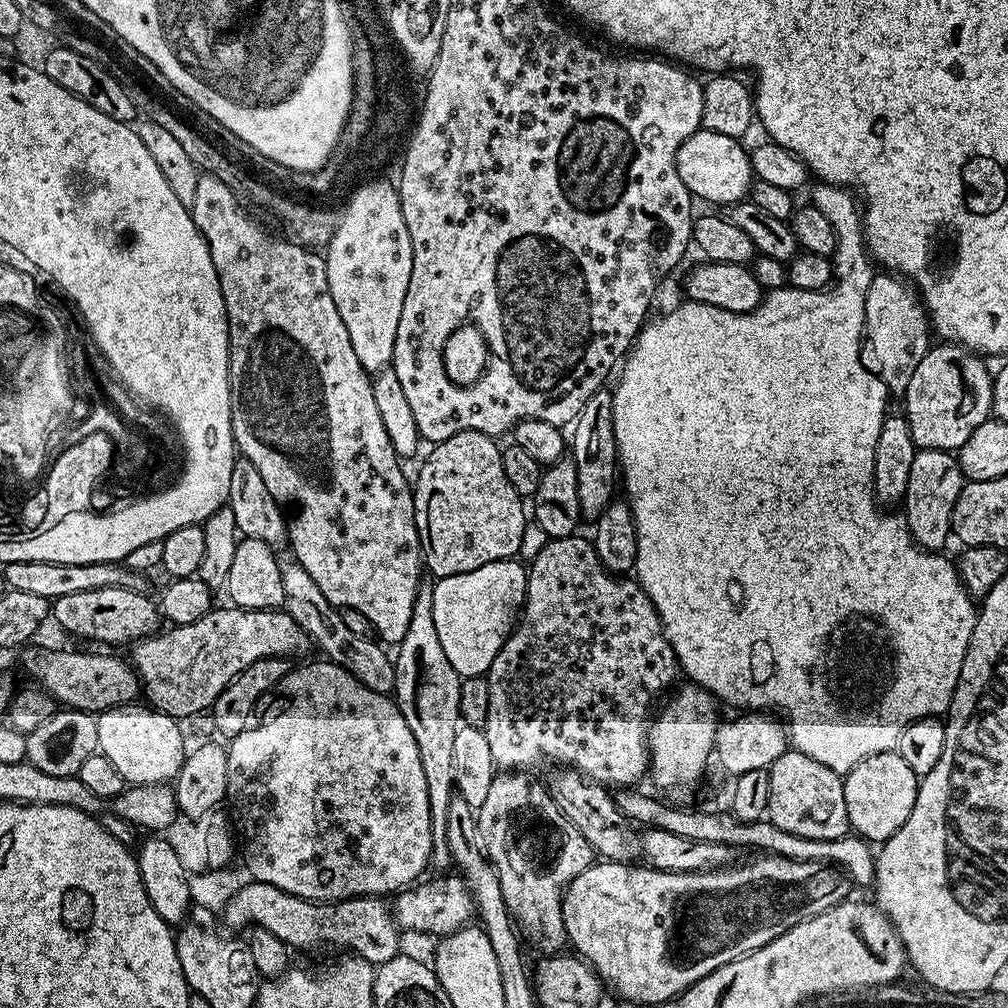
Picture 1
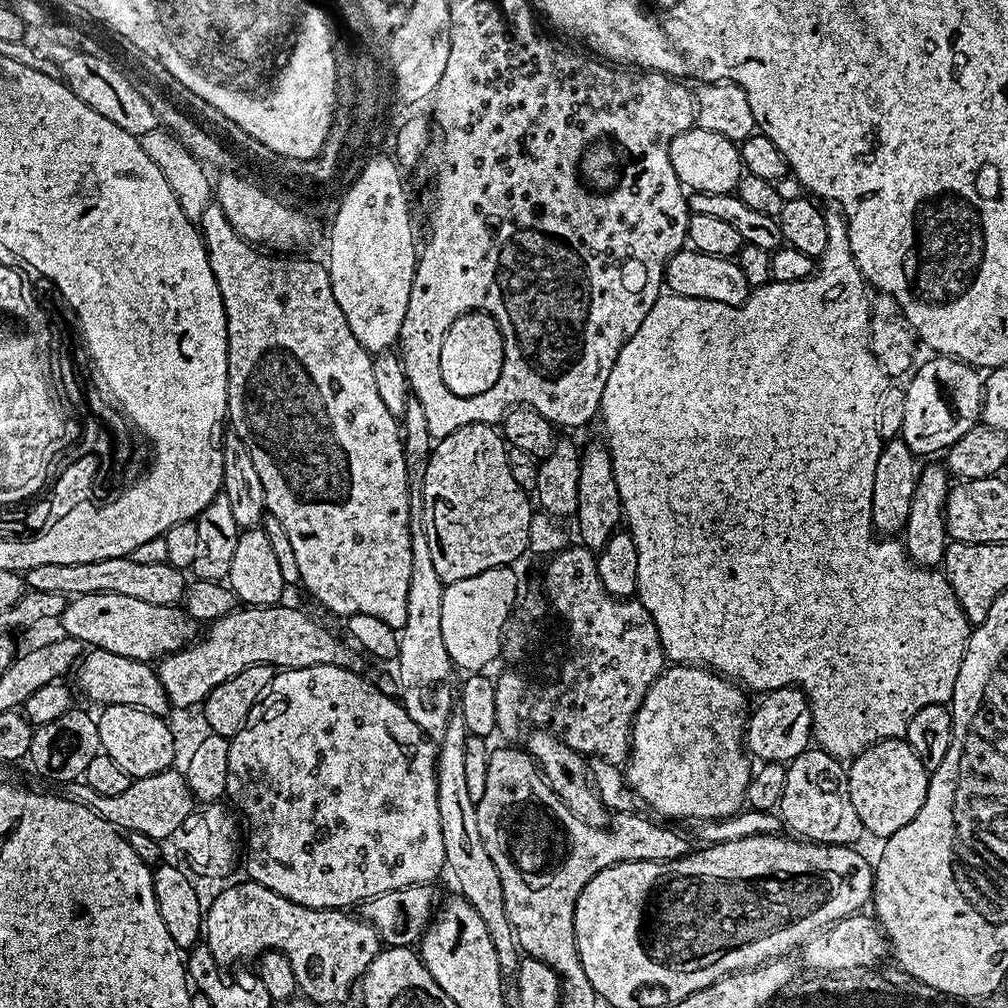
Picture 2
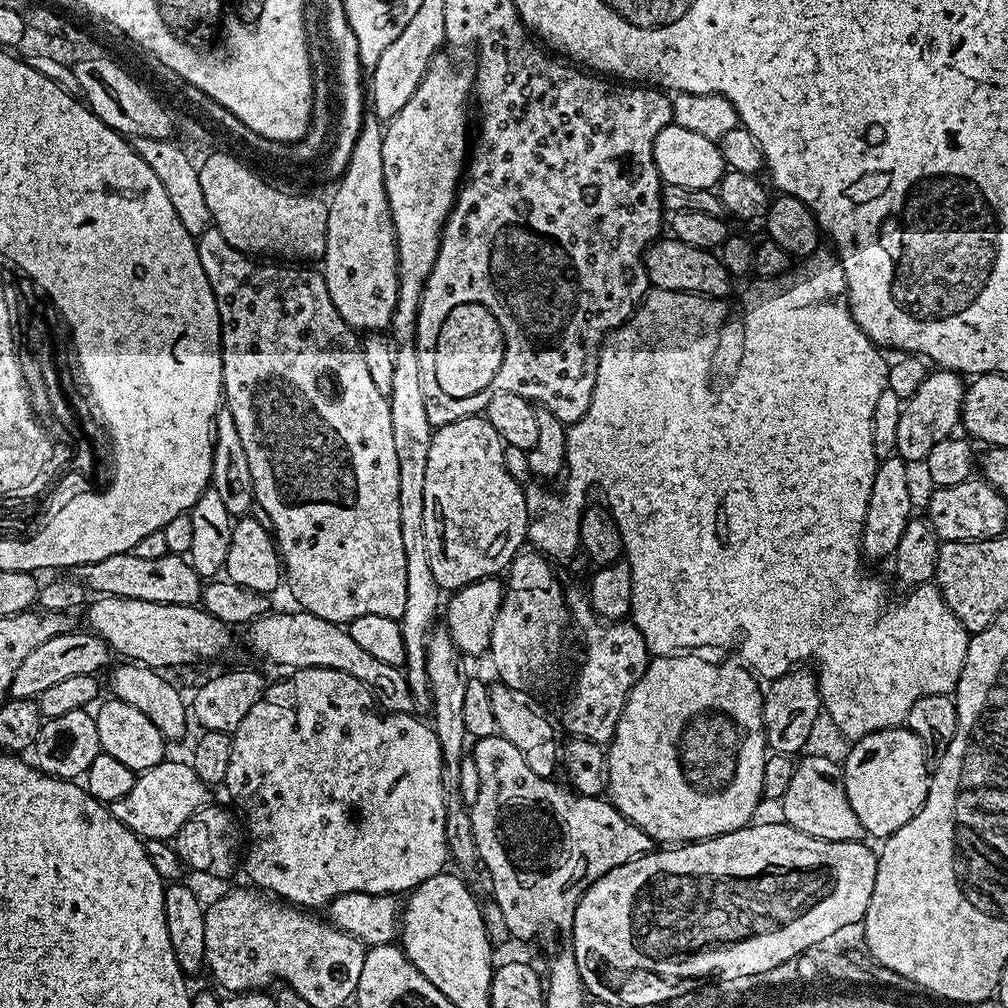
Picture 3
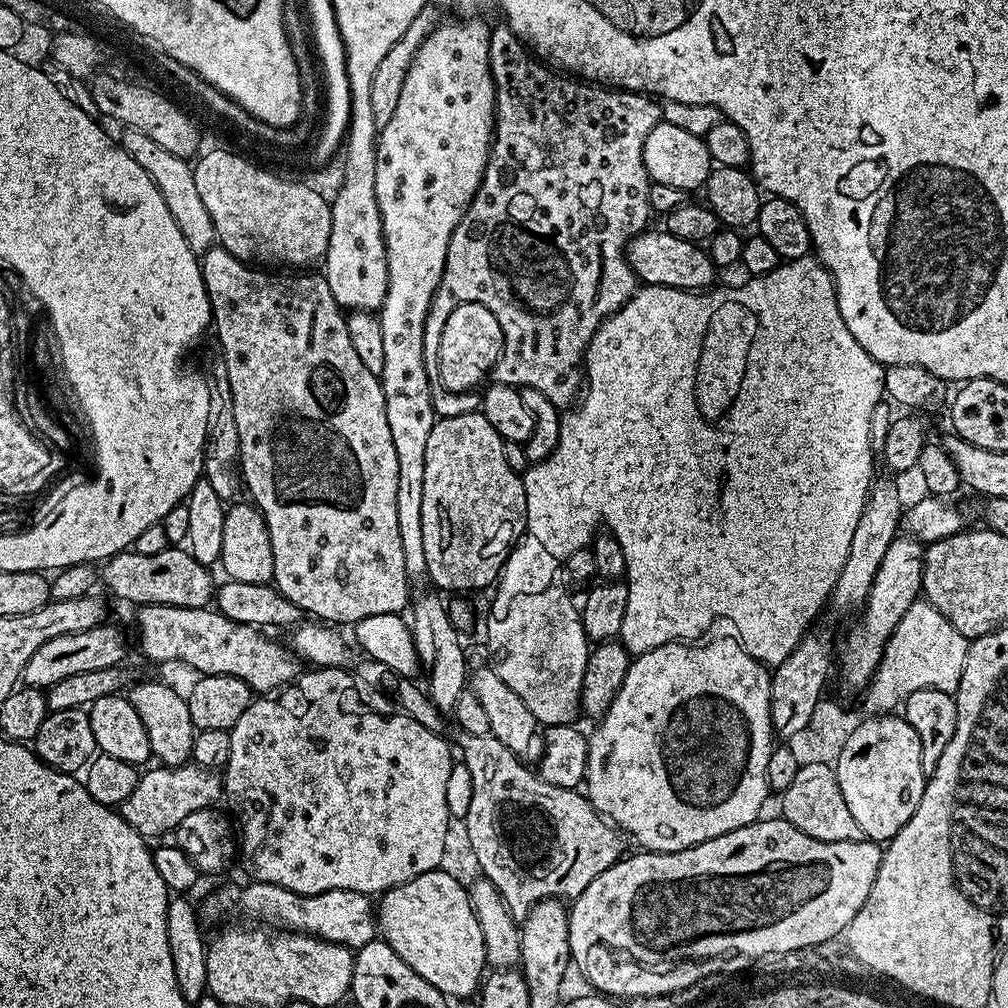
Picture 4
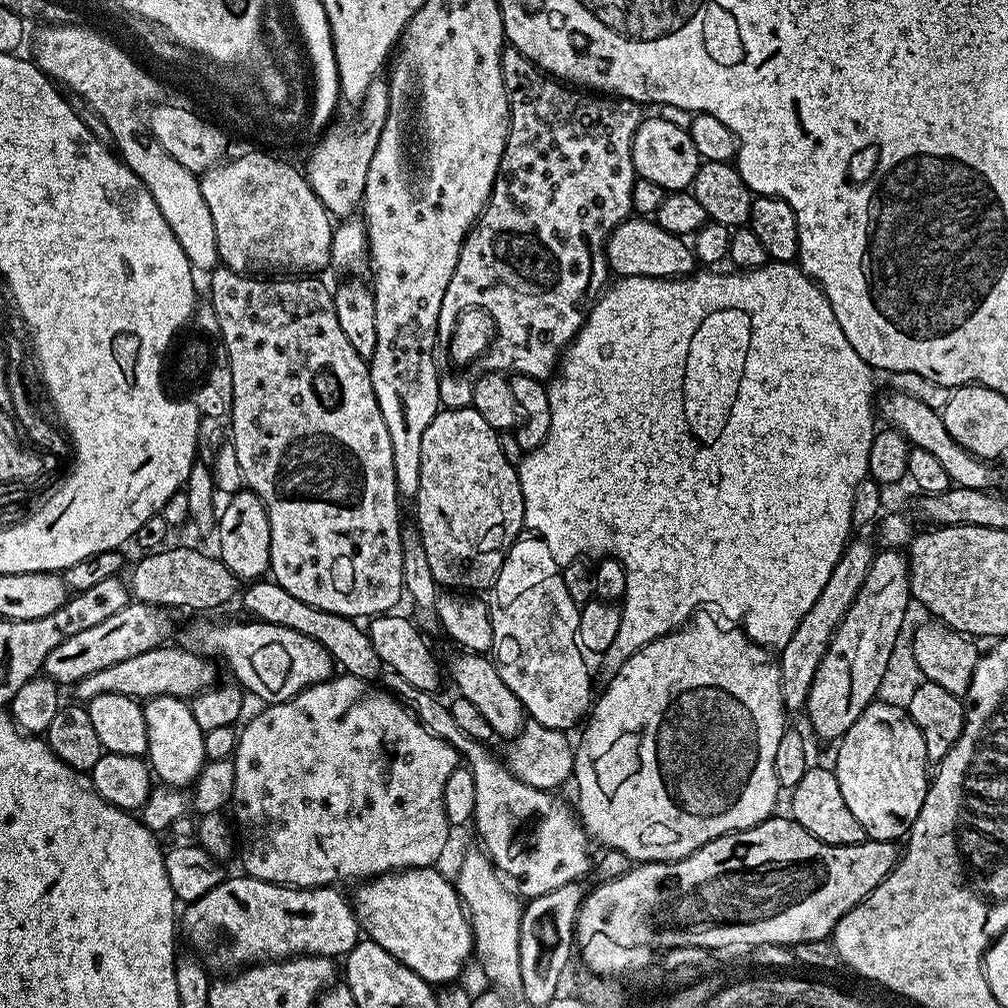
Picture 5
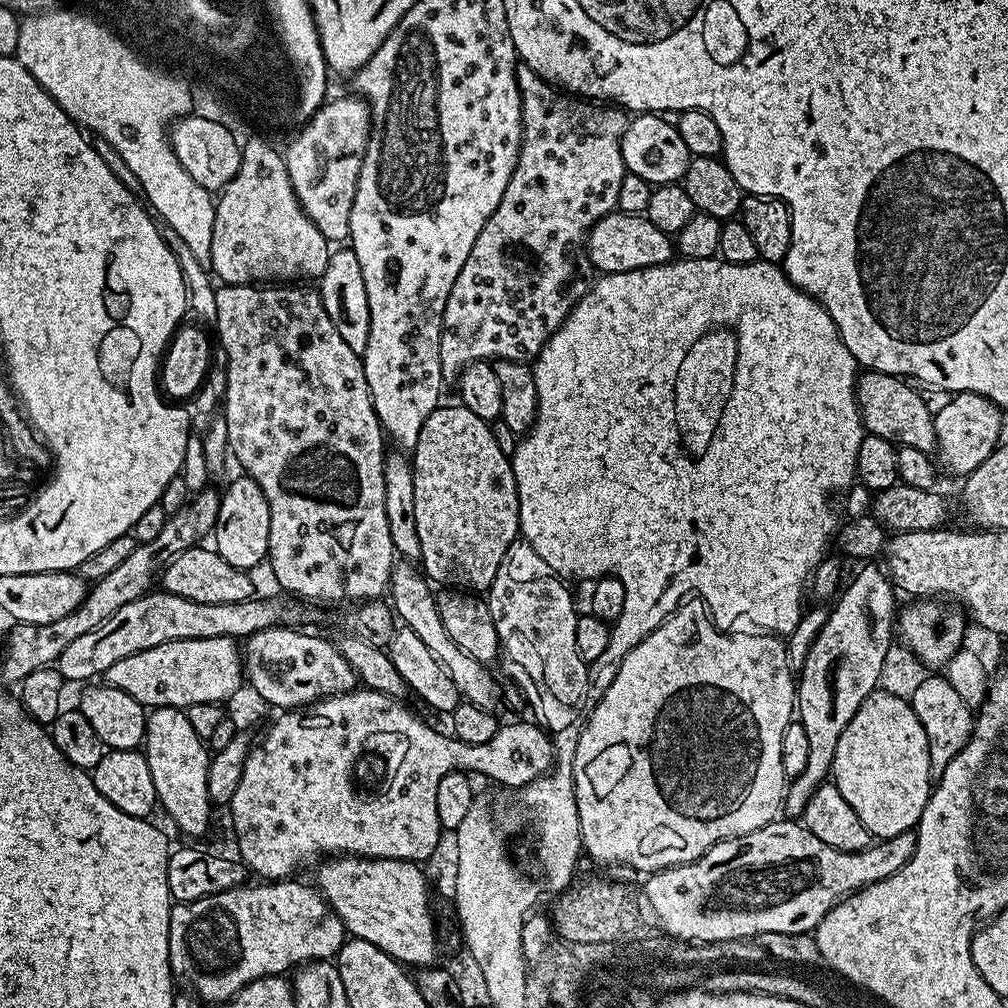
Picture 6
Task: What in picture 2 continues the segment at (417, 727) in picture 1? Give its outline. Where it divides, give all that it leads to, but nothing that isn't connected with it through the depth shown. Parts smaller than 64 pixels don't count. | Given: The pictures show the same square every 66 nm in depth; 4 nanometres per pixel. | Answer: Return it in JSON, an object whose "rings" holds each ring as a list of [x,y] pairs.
{"rings":[[[416,399],[407,401],[402,417],[402,439],[404,442],[404,461],[408,471],[408,525],[412,535],[412,565],[410,566],[410,590],[406,594],[406,622],[398,632],[398,651],[395,663],[400,663],[394,671],[398,689],[398,699],[406,714],[429,738],[438,738],[444,732],[446,722],[454,715],[454,686],[448,679],[454,673],[454,665],[442,642],[442,594],[446,587],[434,571],[430,558],[430,546],[426,546],[424,533],[424,498],[416,489],[424,483],[429,455],[434,447],[434,437],[428,433],[426,416]]]}

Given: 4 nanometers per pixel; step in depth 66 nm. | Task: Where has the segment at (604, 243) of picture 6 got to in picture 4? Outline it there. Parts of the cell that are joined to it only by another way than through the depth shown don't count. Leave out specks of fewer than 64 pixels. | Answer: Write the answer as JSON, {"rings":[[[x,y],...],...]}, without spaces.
{"rings":[[[645,230],[628,243],[628,265],[634,270],[637,281],[645,285],[657,284],[667,288],[704,290],[713,283],[718,269],[701,245],[678,238],[663,230]]]}

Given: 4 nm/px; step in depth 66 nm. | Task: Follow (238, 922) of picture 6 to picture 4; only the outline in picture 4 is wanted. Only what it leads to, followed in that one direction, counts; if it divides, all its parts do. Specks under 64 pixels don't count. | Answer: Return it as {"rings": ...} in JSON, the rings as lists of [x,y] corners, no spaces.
{"rings":[[[248,882],[245,888],[232,884],[229,888],[218,889],[213,896],[208,897],[204,902],[204,908],[202,904],[202,912],[205,917],[208,915],[212,920],[218,919],[219,916],[245,916],[248,919],[245,921],[248,922],[259,922],[261,925],[271,926],[277,930],[304,932],[307,936],[317,936],[335,944],[344,944],[353,950],[366,946],[378,936],[378,912],[374,907],[373,897],[354,890],[326,890],[322,894],[299,896],[297,892],[291,892],[273,884]]]}

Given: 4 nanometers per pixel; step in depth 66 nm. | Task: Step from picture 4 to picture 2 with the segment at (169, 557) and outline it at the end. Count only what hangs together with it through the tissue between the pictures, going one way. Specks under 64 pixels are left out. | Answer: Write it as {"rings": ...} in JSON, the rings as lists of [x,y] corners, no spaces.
{"rings":[[[131,556],[106,558],[77,564],[51,564],[34,566],[26,574],[26,584],[31,591],[46,594],[62,593],[69,598],[82,594],[126,594],[126,598],[138,598],[141,602],[179,605],[186,595],[185,573],[173,564],[143,564],[134,562]]]}

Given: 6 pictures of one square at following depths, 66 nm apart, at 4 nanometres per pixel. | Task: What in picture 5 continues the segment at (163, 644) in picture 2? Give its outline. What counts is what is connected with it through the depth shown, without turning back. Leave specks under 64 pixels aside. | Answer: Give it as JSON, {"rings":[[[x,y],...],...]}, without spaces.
{"rings":[[[255,618],[247,622],[249,624],[192,624],[181,634],[179,647],[209,658],[221,656],[236,675],[233,676],[235,683],[249,693],[252,691],[265,705],[286,702],[302,690],[332,679],[332,655],[314,642],[314,638]]]}

